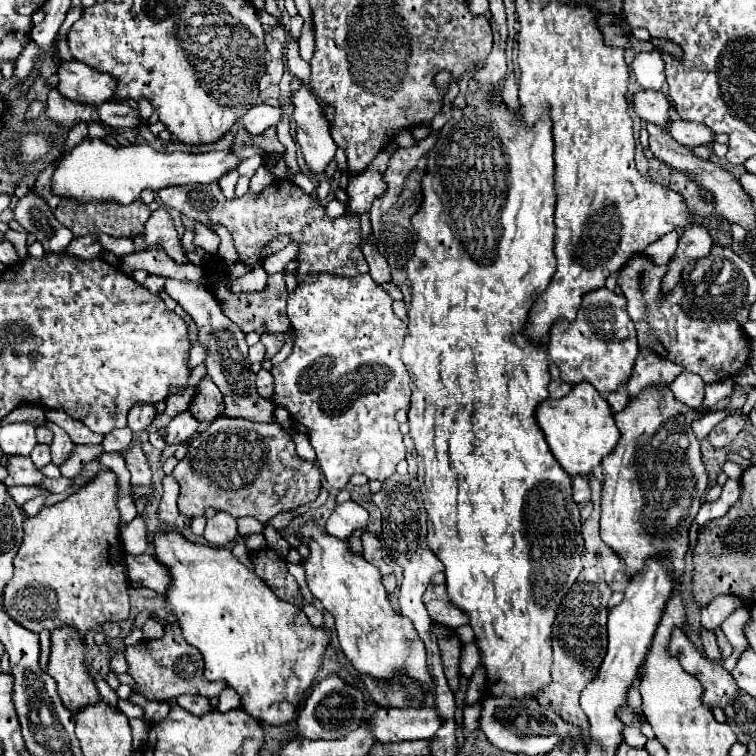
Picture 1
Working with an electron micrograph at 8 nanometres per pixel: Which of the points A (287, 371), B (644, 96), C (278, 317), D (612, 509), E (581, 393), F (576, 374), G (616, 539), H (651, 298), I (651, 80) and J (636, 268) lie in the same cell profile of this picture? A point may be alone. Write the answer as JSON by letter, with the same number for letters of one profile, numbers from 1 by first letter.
{"A":1,"B":2,"C":3,"D":4,"E":5,"F":6,"G":4,"H":7,"I":8,"J":7}

